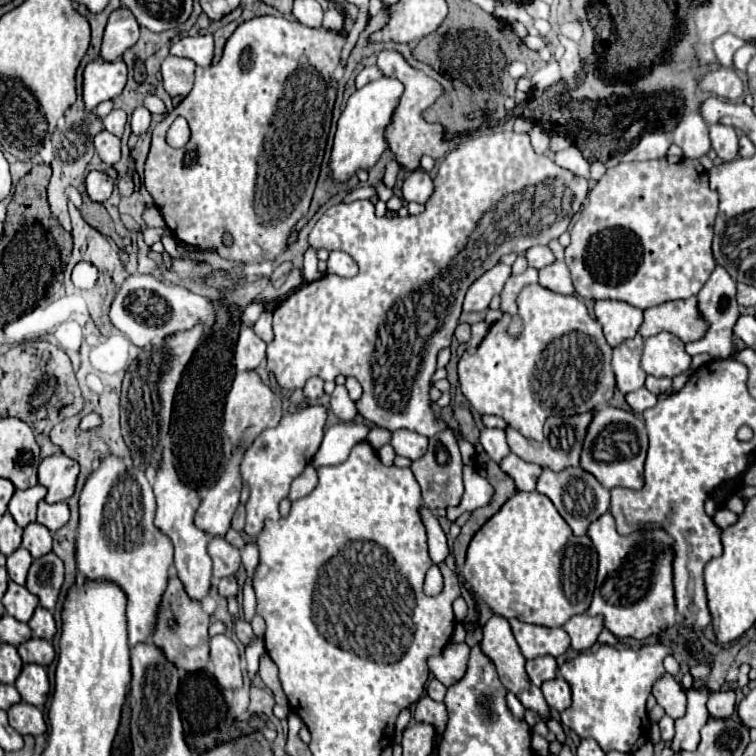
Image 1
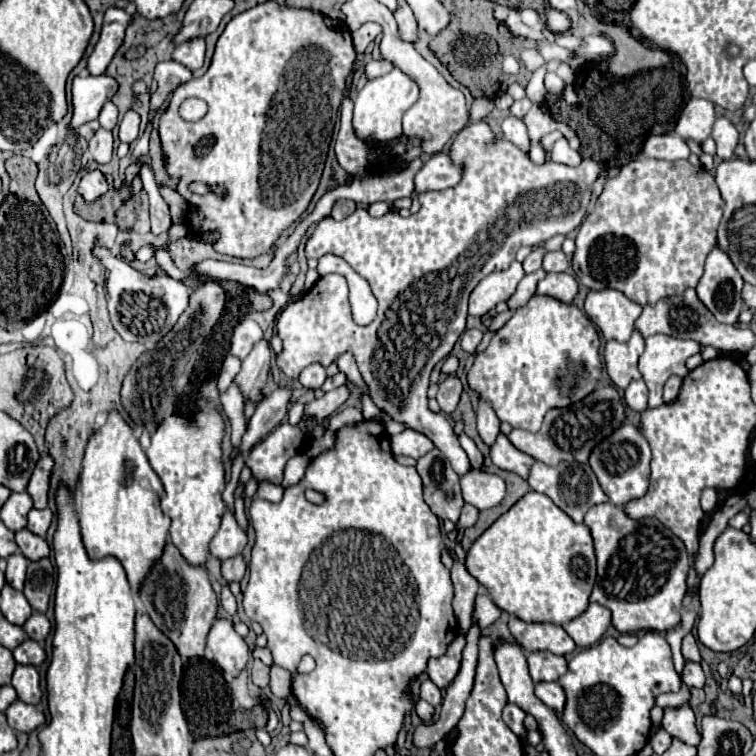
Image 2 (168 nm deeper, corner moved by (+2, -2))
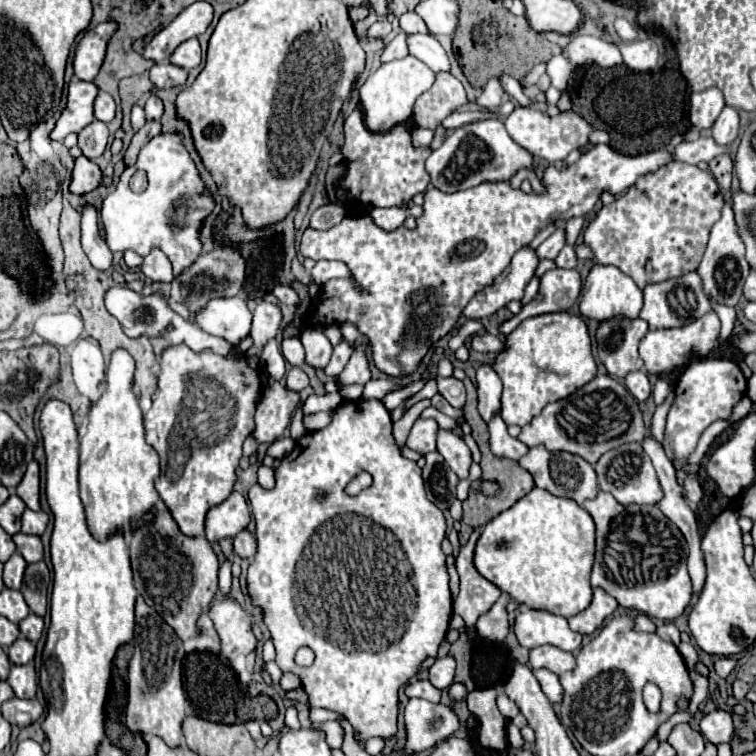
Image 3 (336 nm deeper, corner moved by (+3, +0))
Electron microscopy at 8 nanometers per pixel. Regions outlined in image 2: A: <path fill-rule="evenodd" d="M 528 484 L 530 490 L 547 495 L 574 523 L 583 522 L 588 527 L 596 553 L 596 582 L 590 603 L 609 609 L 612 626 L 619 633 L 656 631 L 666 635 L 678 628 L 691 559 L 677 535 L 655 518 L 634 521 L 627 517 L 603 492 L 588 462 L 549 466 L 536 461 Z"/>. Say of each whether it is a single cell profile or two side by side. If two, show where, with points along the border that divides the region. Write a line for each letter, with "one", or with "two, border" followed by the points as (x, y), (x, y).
A: two, border (609, 500), (592, 505), (586, 511), (583, 521)

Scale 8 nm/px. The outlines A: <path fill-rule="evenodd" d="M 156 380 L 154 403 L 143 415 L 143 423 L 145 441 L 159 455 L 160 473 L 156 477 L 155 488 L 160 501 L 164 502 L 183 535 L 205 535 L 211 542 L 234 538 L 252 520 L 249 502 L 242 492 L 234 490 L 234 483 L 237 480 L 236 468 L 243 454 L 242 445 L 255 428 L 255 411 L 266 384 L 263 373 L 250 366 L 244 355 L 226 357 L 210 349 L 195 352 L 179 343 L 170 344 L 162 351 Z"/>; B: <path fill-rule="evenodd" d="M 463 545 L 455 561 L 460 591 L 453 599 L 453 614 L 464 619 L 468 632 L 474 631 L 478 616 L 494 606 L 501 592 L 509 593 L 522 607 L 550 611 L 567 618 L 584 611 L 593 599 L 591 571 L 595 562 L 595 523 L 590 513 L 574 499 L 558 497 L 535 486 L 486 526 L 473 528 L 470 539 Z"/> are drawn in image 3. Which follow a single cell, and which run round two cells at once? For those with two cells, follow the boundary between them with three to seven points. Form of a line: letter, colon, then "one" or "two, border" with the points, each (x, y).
A: two, border (233, 489), (223, 500), (218, 504), (214, 504), (207, 511), (203, 527), (205, 534)
B: two, border (481, 528), (474, 548), (473, 564), (484, 577), (501, 591)

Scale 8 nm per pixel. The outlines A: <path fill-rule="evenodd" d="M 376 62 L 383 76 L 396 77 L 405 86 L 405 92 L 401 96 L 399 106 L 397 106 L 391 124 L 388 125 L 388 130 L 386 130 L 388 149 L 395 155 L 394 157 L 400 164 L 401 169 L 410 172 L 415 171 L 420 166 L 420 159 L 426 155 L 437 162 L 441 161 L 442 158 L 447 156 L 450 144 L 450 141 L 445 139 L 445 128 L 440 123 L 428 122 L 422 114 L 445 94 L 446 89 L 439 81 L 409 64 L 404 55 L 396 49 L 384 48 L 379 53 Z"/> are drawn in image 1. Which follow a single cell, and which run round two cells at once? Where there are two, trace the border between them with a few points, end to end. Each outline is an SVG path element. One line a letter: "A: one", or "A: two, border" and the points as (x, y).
A: one

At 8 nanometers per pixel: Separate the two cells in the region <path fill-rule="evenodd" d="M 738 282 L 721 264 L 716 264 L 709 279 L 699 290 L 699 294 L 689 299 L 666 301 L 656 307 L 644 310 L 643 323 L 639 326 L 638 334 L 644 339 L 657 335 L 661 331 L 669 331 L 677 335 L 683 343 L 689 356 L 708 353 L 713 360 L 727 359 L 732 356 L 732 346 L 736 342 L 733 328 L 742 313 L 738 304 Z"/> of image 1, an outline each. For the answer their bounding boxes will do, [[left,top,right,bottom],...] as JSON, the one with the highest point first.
[[685,264,742,360],[638,296,709,343]]

